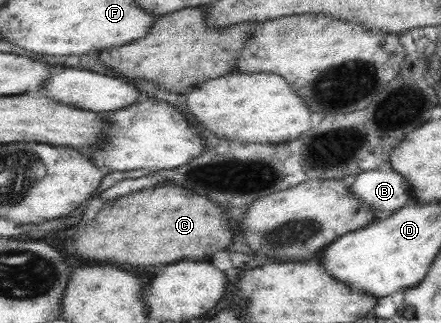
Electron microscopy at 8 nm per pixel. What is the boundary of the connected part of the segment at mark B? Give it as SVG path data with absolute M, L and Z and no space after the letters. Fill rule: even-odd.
M391 167L361 172L350 189L363 205L374 211L376 220L403 209L414 197L409 179Z

